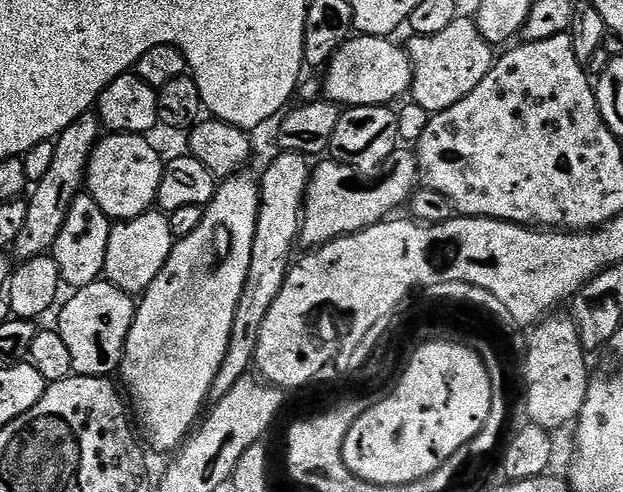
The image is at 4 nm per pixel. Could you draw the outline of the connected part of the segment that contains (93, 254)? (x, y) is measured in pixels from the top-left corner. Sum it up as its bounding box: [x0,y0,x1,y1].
[51,193,114,289]

